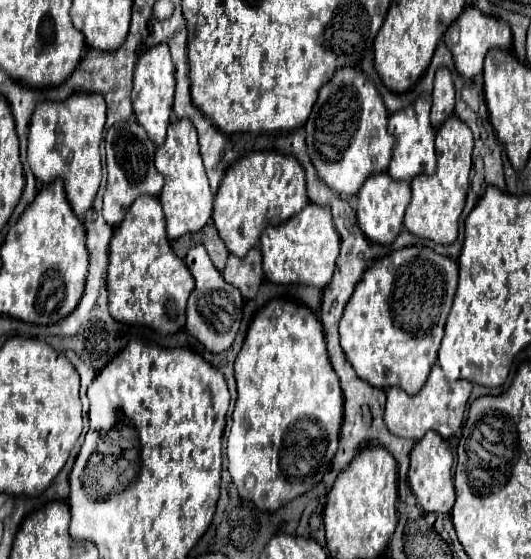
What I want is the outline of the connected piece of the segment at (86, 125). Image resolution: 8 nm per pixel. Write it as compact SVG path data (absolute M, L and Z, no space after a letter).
M75 93L65 101L43 101L35 107L29 125L27 161L41 183L61 179L73 213L83 219L101 185L101 139L105 125L105 99L99 93Z

